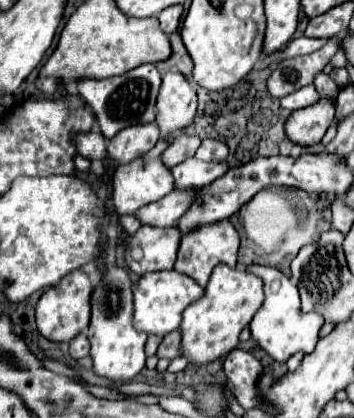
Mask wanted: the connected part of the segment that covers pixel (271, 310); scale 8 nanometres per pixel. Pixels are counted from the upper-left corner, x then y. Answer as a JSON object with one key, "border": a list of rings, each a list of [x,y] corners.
{"border":[[[253,264],[247,270],[261,276],[265,282],[265,302],[253,316],[253,322],[249,324],[253,340],[277,362],[287,362],[297,352],[311,354],[319,340],[319,330],[325,324],[323,316],[319,316],[315,312],[311,312],[311,314],[301,312],[297,286],[291,282],[291,278],[281,274],[277,268]]]}

